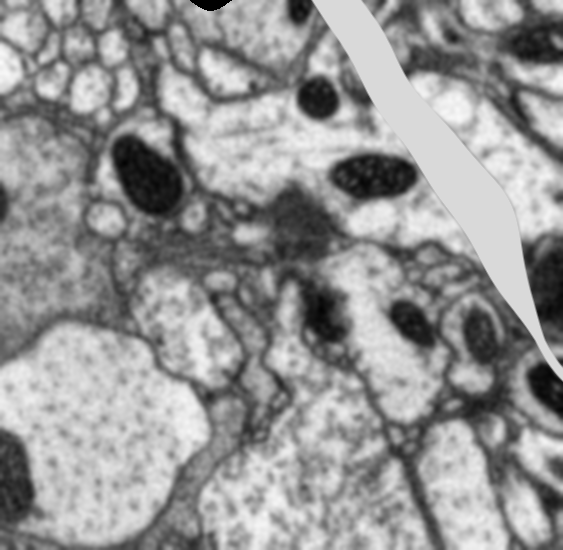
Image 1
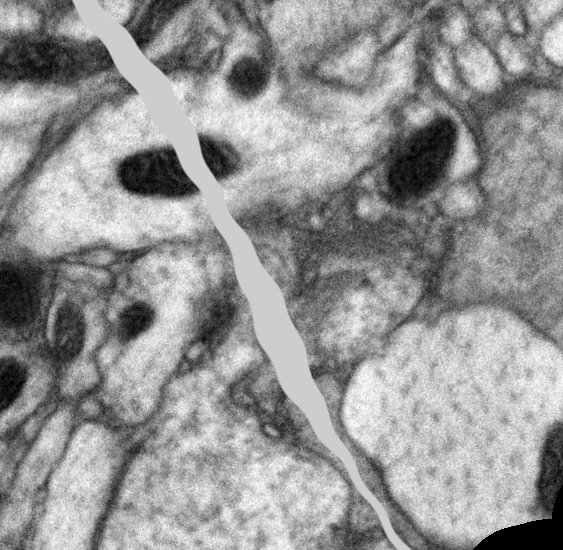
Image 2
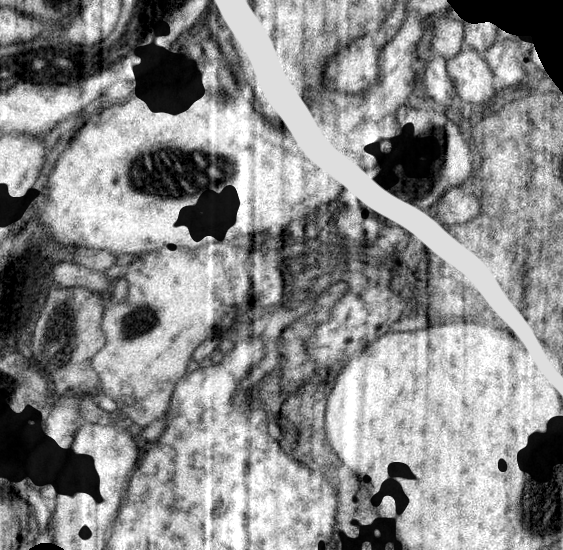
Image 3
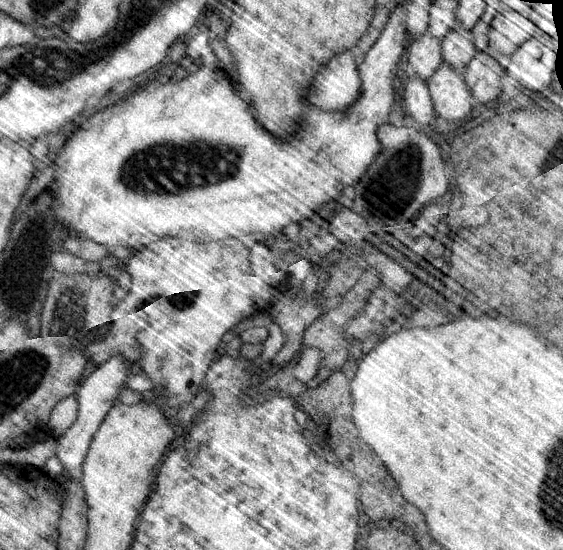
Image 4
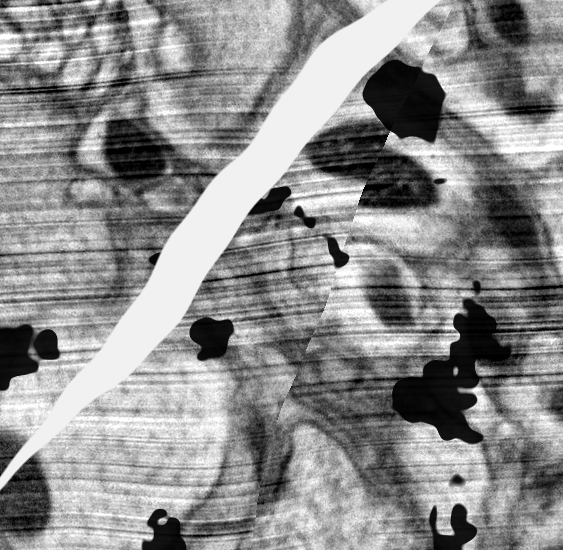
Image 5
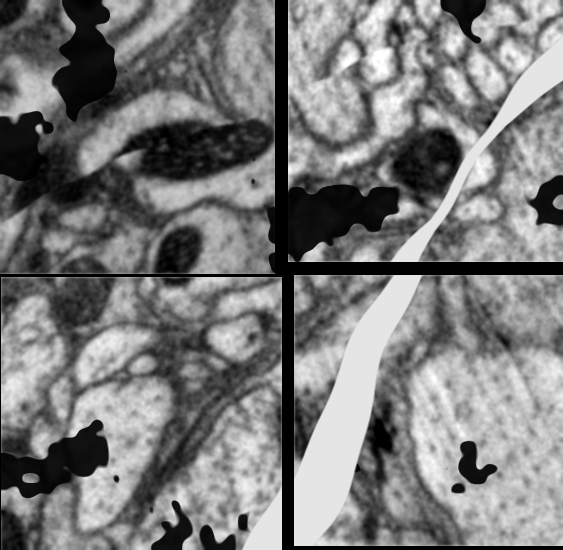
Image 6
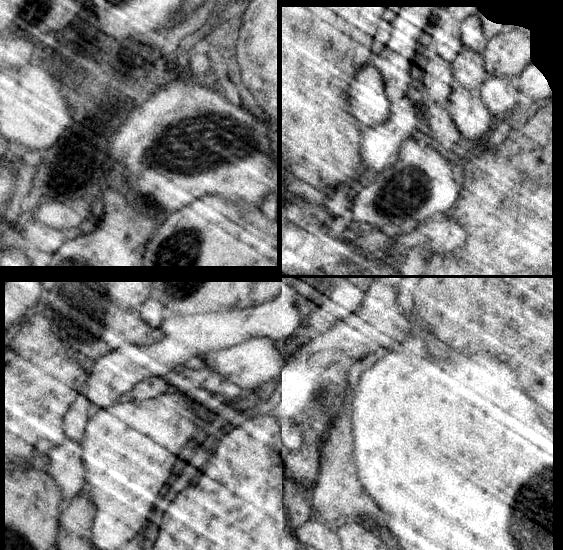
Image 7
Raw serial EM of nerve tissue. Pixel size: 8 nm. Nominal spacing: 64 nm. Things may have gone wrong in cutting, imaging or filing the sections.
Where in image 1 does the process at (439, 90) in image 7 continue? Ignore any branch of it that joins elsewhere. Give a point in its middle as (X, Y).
(112, 43)

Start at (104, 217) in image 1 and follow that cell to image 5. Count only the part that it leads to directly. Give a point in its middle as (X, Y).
(92, 188)

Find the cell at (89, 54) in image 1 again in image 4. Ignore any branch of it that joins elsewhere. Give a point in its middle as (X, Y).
(458, 48)

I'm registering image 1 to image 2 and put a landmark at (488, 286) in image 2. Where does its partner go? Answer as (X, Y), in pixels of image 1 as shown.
(71, 308)

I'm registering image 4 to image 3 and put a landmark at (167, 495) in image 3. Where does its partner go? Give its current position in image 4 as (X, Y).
(192, 481)

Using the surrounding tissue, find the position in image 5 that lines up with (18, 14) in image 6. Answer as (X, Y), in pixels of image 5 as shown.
(503, 35)

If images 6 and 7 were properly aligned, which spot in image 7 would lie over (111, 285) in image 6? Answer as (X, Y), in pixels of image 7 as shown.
(110, 304)

